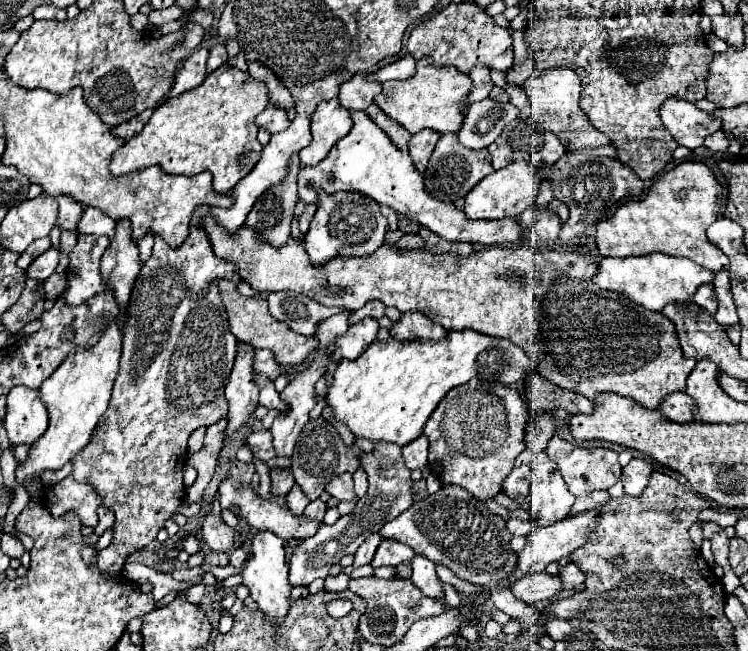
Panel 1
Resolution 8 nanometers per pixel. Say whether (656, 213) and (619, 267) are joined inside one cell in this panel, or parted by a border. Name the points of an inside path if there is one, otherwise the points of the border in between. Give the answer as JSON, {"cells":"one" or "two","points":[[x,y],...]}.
{"cells":"two","points":[[603,257],[630,258],[663,253],[674,257],[688,258],[696,262],[701,268],[706,268],[713,272]]}

